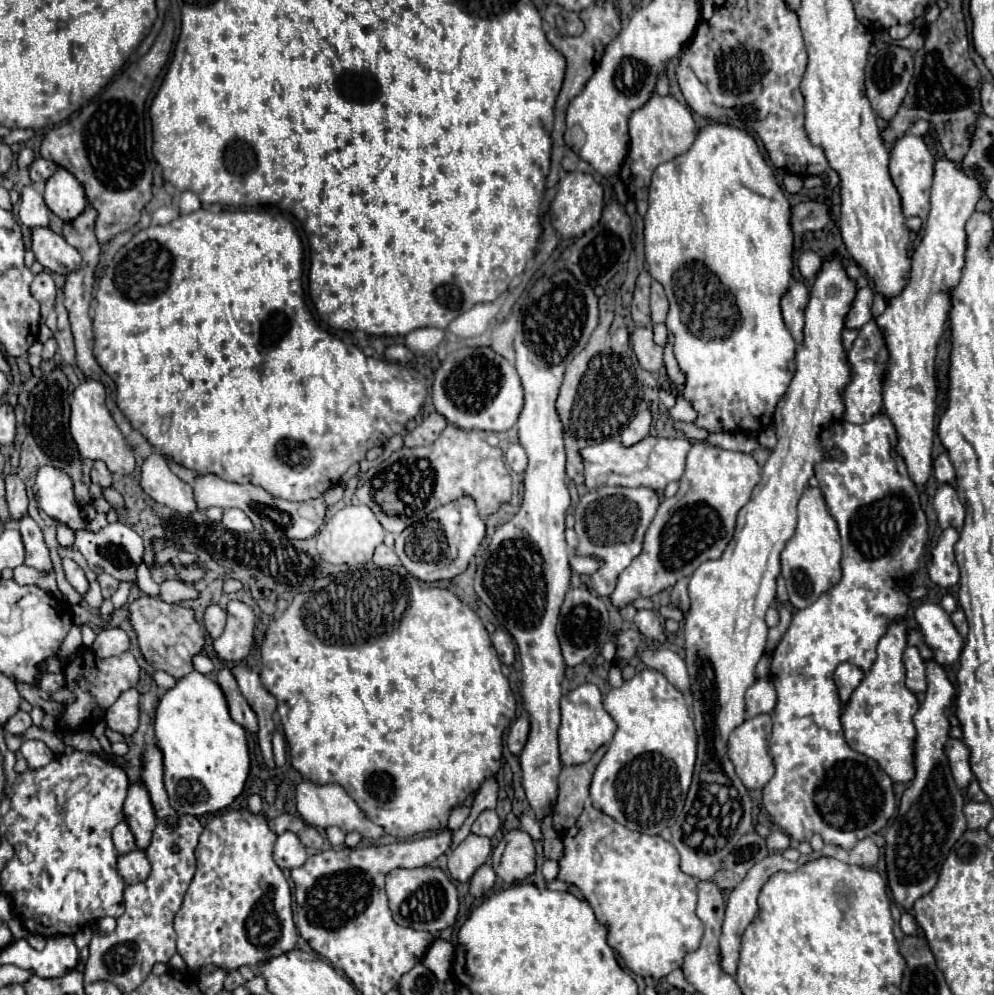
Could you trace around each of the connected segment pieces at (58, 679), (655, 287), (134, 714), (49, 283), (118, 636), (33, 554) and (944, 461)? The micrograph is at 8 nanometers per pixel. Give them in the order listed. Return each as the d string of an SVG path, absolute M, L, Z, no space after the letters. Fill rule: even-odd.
M45 673L39 681L39 687L45 691L45 693L57 693L61 687L65 685L65 677L61 673Z
M653 281L653 285L651 285L651 321L653 323L665 323L667 311L669 311L669 303L667 303L663 285Z
M129 689L119 695L119 699L107 709L109 729L129 737L139 725L139 691Z
M41 271L39 275L35 275L33 283L31 283L31 295L39 301L40 305L40 322L46 324L50 317L55 317L55 282L51 279L51 275L47 271ZM54 314L54 316L52 316Z
M105 627L95 643L93 643L93 651L97 653L97 657L105 659L105 657L115 657L115 655L121 655L129 649L129 637L123 629L119 627Z
M25 515L19 521L19 531L23 535L23 543L25 543L25 565L35 567L41 573L51 573L53 565L49 559L49 549L43 541L43 533L39 529L39 525Z
M941 453L933 461L933 475L937 477L939 483L955 483L955 469L953 469L947 453Z

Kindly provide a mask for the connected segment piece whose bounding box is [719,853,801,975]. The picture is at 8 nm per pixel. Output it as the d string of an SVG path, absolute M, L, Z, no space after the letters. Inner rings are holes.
M769 853L769 857L761 859L757 865L753 865L753 869L749 869L749 873L745 875L745 881L741 881L741 885L737 885L729 899L727 899L727 907L725 907L725 921L723 921L723 927L721 927L721 939L719 939L719 945L721 945L721 967L733 975L737 971L737 961L739 961L739 949L741 949L741 935L745 931L745 927L753 921L759 905L757 905L757 897L759 897L759 891L761 887L767 883L767 879L777 873L777 871L797 871L799 869L799 861L787 861L781 857L781 853Z

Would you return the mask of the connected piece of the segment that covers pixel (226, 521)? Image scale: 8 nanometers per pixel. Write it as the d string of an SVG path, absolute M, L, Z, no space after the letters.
M225 509L221 523L223 523L227 529L237 531L237 533L249 533L249 531L253 531L251 519L249 519L241 509Z

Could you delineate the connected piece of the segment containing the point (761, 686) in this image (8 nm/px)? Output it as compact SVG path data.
M757 679L745 693L747 717L769 713L775 707L775 703L777 703L777 693L769 679Z

